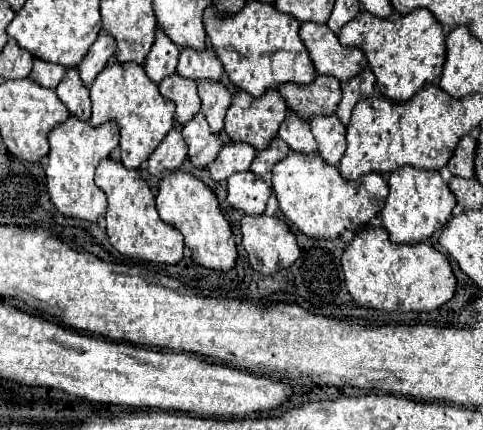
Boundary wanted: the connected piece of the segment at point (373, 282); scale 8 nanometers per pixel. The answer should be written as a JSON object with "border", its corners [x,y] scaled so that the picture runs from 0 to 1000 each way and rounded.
{"border":[[[747,523],[706,598],[714,663],[752,714],[797,723],[892,723],[938,691],[942,640],[925,598],[888,565],[814,565],[793,528]]]}

